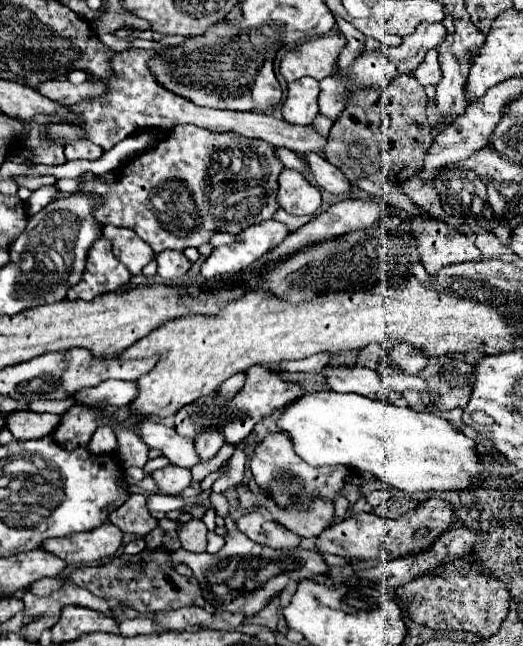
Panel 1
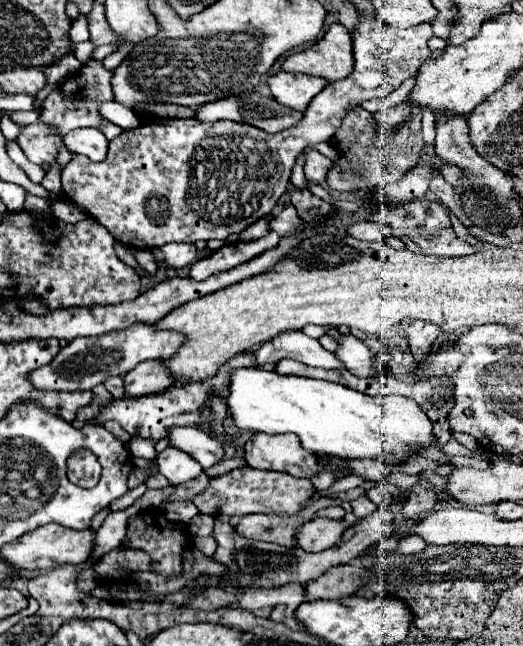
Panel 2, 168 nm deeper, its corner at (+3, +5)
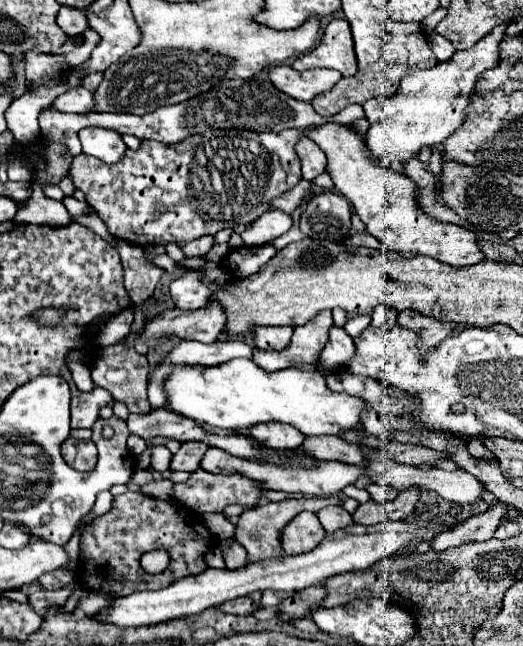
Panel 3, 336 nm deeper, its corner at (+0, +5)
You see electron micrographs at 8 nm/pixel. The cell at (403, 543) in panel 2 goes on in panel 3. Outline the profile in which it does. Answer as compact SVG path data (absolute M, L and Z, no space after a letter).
M504 503L494 505L492 509L474 515L462 523L458 523L454 529L440 533L434 541L432 541L432 549L434 551L446 551L450 547L458 547L458 545L466 545L466 543L482 543L492 539L496 527L500 525L500 521L504 519L506 509Z

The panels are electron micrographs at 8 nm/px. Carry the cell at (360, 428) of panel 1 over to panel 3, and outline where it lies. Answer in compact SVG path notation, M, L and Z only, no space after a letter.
M234 359L222 365L202 367L202 365L172 365L164 381L164 393L170 409L184 417L190 417L198 423L208 423L222 427L226 431L248 431L256 423L280 421L296 427L304 435L338 435L340 431L352 429L360 423L360 415L366 409L366 403L358 397L346 393L334 393L326 387L326 379L318 369L284 369L284 371L264 371L252 359Z

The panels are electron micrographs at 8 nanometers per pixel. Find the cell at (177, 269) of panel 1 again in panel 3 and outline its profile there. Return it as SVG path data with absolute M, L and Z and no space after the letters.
M204 235L204 237L198 237L190 243L186 243L182 249L184 249L184 255L186 257L196 257L196 255L204 255L208 253L212 247L214 247L214 235Z

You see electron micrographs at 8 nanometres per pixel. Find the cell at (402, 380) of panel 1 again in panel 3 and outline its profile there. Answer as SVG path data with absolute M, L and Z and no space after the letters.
M332 325L328 331L328 343L320 355L322 373L330 373L340 369L354 355L354 341L344 331L344 327Z

